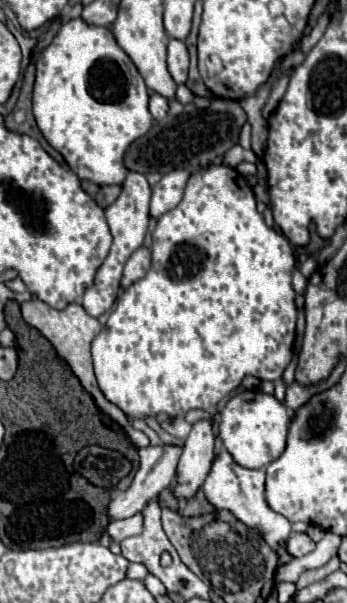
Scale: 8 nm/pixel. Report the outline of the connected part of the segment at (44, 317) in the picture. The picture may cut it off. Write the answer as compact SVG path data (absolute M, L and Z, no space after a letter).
M30 299L30 301L22 303L22 317L24 317L32 327L36 327L36 329L56 347L56 351L60 351L60 357L72 367L74 375L80 379L82 387L94 397L96 405L98 405L106 415L110 415L114 421L118 421L122 427L126 427L126 425L128 425L126 415L124 415L116 405L108 403L108 401L104 399L104 395L100 395L100 389L96 387L96 377L94 377L92 357L90 357L90 343L92 343L92 339L94 339L94 337L100 333L100 329L102 329L100 321L98 321L96 317L88 315L86 309L80 307L78 303L70 303L66 309L58 311L58 309L52 309L50 305L46 305L46 303L40 301L40 299Z

